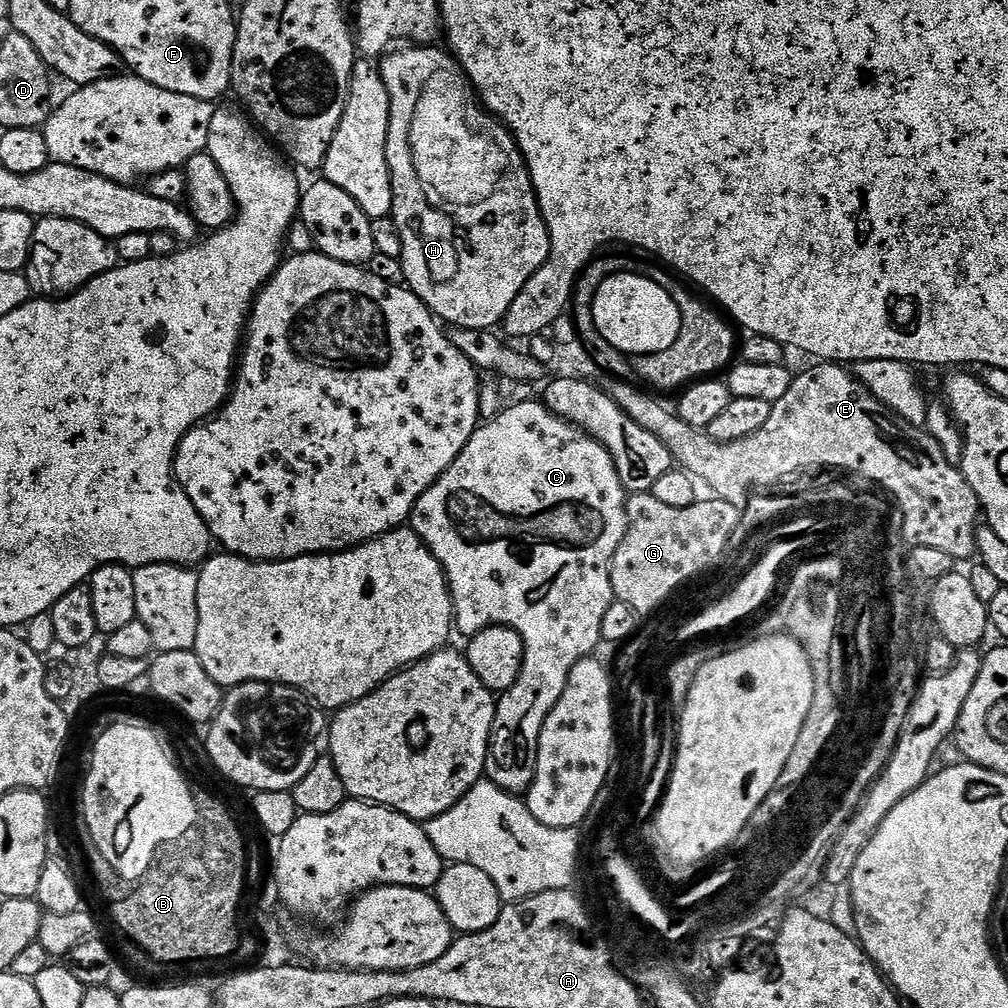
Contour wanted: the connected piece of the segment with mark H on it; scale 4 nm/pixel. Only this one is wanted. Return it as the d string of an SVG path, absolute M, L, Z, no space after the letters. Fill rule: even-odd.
M404 46L399 50L389 51L379 61L380 73L386 82L386 90L390 94L390 126L386 138L386 162L392 175L391 218L397 226L403 244L399 257L404 264L404 279L407 287L411 288L433 316L439 318L445 325L457 328L495 329L510 310L514 298L518 298L522 286L526 286L526 282L530 282L532 275L544 265L546 259L544 215L540 212L540 203L536 201L536 185L532 182L532 175L528 173L528 163L516 145L516 139L499 119L484 107L480 97L476 95L475 88L472 87L472 81L469 80L455 55L443 47L442 49L436 47Z

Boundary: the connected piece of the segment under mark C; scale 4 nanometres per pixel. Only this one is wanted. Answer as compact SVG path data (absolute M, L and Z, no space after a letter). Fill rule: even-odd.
M524 400L513 408L505 407L493 420L481 423L470 438L470 442L466 442L462 454L458 454L456 461L440 475L438 482L434 482L434 486L430 486L430 490L426 490L422 498L418 498L410 521L412 531L417 532L424 545L434 554L434 558L438 558L438 562L444 567L448 588L452 591L455 631L465 632L465 637L471 638L476 632L501 624L513 628L524 643L524 665L520 671L520 680L514 682L514 686L510 686L510 690L496 701L492 740L488 744L490 759L484 767L484 776L487 780L494 782L502 791L513 794L527 793L529 786L534 782L538 762L538 738L542 734L542 726L550 710L554 710L558 698L562 698L562 690L566 690L570 670L574 670L578 661L589 659L595 653L592 651L596 647L601 647L602 618L606 618L606 610L610 610L614 599L612 559L628 529L628 496L620 480L614 458L584 429L577 428L561 416L556 416L547 404L536 400Z

